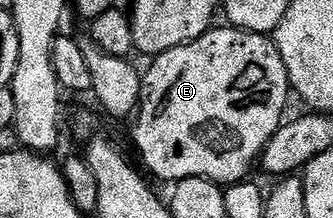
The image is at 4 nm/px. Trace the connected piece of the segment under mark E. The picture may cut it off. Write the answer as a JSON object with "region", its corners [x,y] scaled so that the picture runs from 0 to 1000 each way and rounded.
{"region":[[[658,115],[640,119],[607,170],[595,170],[568,197],[535,206],[498,243],[465,257],[465,266],[447,284],[456,294],[447,298],[444,326],[438,307],[438,321],[429,330],[432,404],[420,431],[420,486],[402,532],[402,560],[408,560],[408,569],[396,583],[396,656],[408,670],[408,693],[420,706],[423,739],[432,743],[435,771],[429,766],[429,780],[441,789],[459,826],[495,821],[508,849],[526,844],[544,821],[571,817],[628,821],[664,849],[730,839],[754,807],[745,798],[754,794],[757,761],[763,771],[772,761],[781,716],[793,706],[793,670],[805,661],[811,628],[823,628],[823,610],[841,587],[841,569],[856,560],[859,523],[853,528],[853,505],[865,491],[871,385],[865,339],[859,335],[859,298],[835,243],[826,193],[802,161],[751,151],[748,142],[718,142],[718,133],[694,115],[670,119],[673,124],[658,124]]]}

